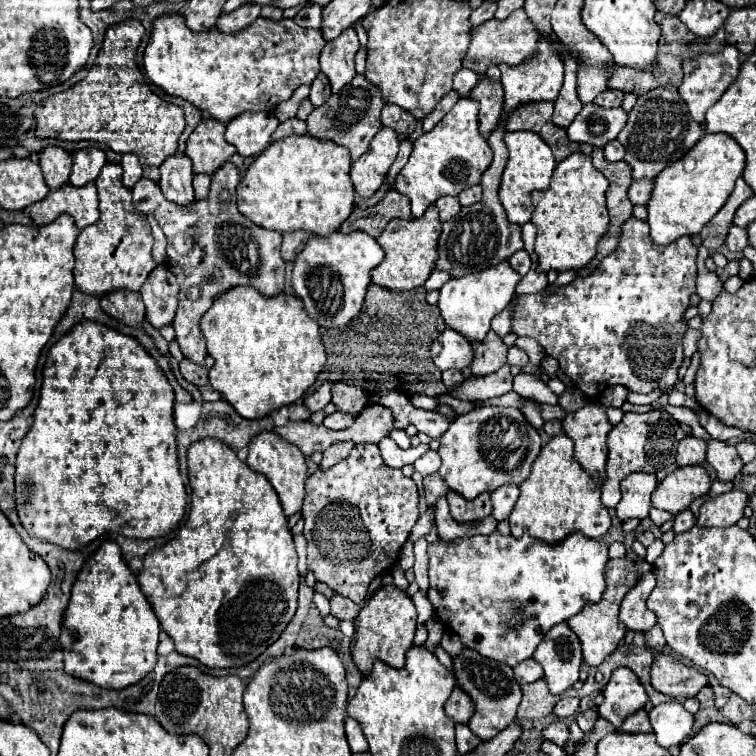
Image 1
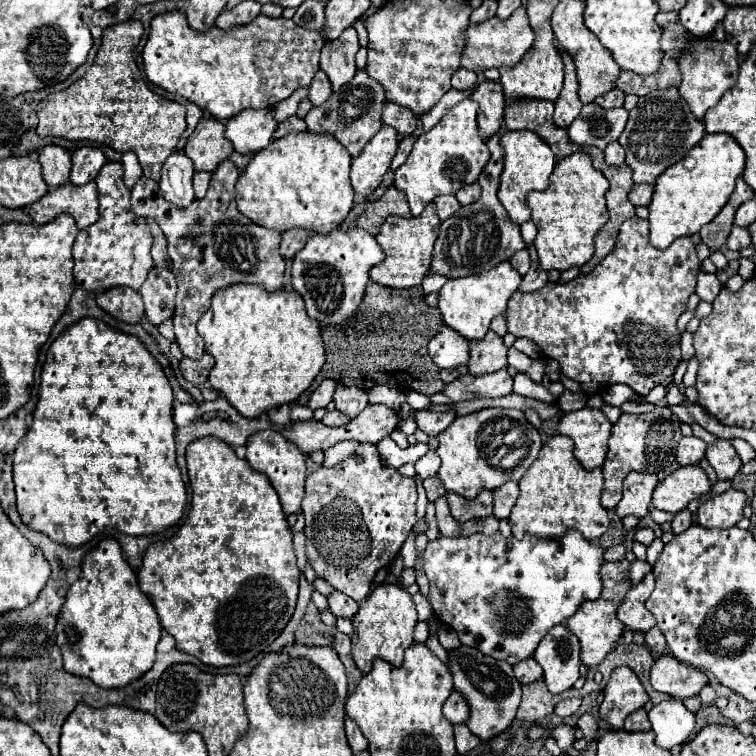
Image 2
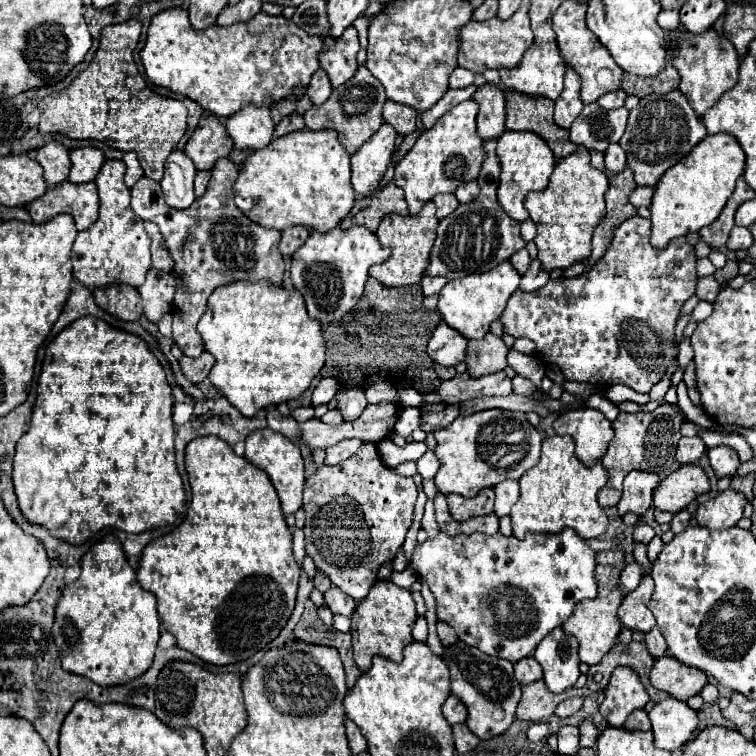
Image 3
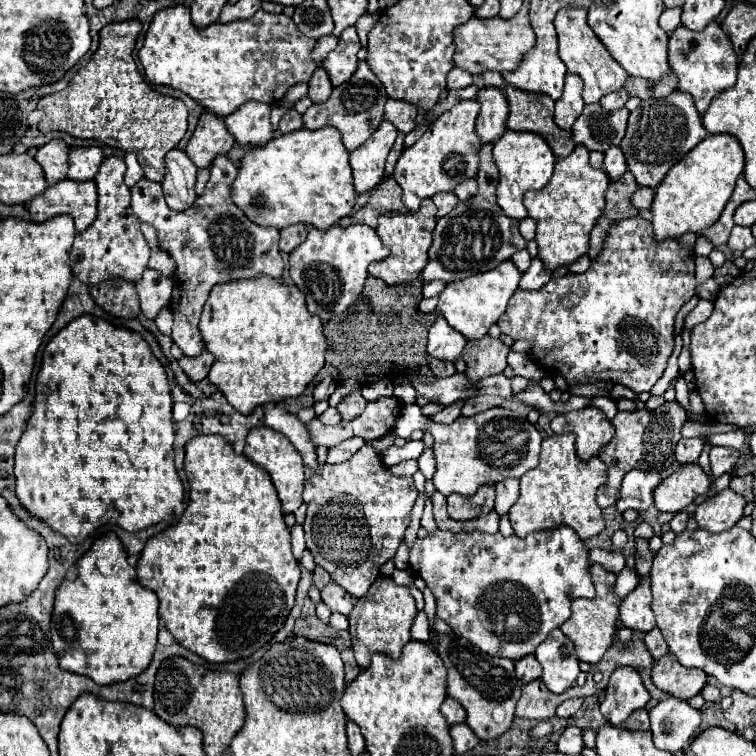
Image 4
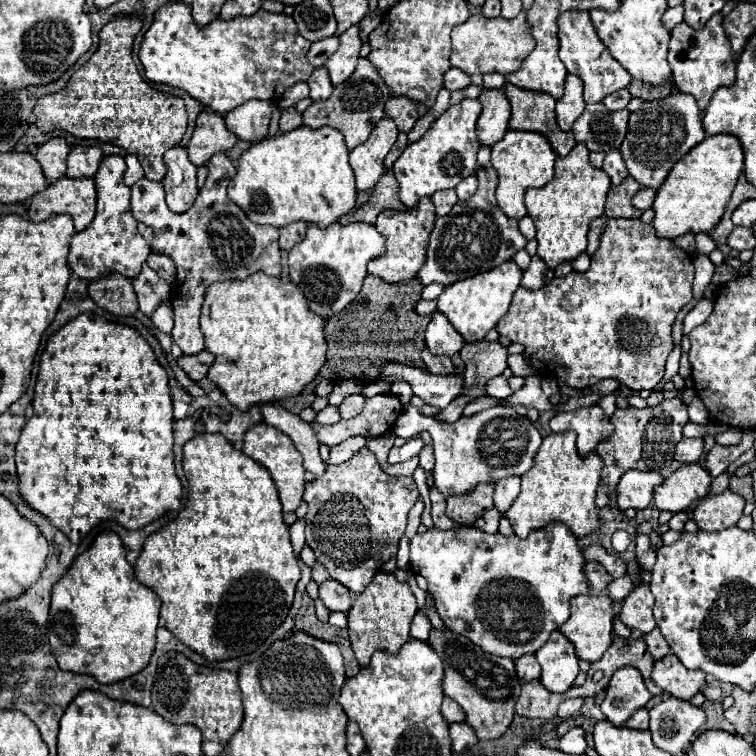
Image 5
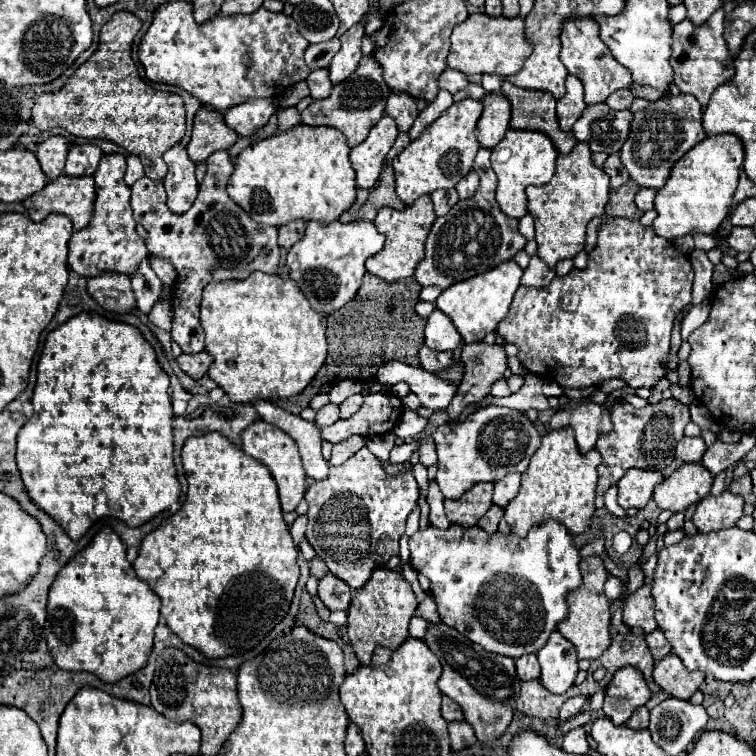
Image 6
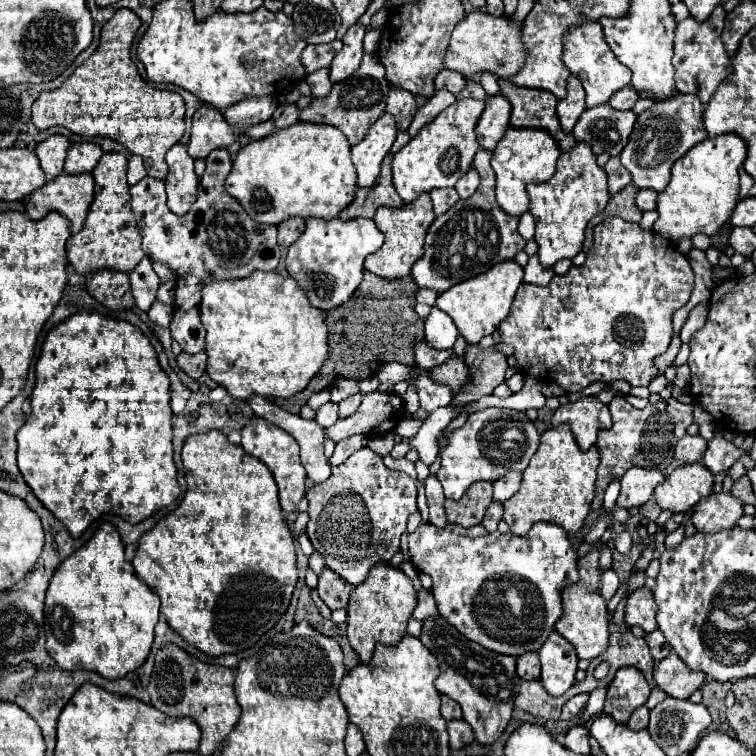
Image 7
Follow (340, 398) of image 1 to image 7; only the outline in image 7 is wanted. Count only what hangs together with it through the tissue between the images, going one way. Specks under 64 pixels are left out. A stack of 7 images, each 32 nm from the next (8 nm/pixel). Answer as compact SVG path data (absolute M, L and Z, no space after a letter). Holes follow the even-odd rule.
M354 394L354 396L346 398L346 400L342 400L342 402L338 404L338 406L340 406L338 416L340 416L340 418L346 418L346 416L354 414L354 412L356 412L356 408L360 406L360 402L362 402L362 396L360 396L360 394Z

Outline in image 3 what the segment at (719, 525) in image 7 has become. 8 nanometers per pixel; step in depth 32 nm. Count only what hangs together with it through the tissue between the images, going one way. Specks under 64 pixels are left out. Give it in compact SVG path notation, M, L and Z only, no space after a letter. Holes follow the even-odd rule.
M728 488L698 506L696 522L698 526L708 530L728 530L730 526L736 526L742 518L744 506L746 498L740 492Z

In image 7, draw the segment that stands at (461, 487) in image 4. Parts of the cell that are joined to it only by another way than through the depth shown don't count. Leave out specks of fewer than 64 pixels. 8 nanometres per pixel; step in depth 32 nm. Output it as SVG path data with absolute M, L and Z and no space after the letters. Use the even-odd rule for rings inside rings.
M486 408L470 414L466 424L448 436L448 444L442 448L442 464L438 480L442 482L444 496L460 500L470 484L478 480L498 480L512 470L524 470L538 448L540 436L534 424L524 412L510 408Z

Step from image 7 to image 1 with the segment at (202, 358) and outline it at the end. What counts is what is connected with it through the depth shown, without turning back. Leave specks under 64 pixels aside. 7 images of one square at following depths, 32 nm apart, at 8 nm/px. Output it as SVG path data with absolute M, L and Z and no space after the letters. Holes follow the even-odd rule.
M206 356L204 364L196 364L196 362L184 358L184 360L180 362L180 372L182 372L182 376L184 376L188 382L192 382L194 386L204 386L204 384L208 382L208 372L210 372L212 366L214 366L212 356Z

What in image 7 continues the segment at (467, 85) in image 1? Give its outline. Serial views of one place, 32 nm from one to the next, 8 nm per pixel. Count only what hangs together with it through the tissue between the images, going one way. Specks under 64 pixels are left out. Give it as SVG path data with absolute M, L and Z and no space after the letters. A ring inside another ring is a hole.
M442 70L436 76L436 90L448 90L452 94L458 94L464 88L464 84L466 84L466 78L452 70Z

